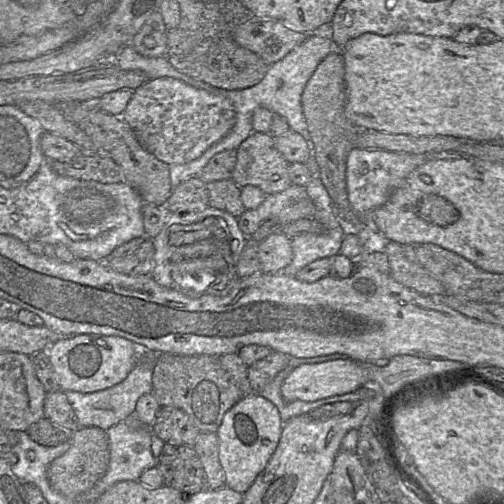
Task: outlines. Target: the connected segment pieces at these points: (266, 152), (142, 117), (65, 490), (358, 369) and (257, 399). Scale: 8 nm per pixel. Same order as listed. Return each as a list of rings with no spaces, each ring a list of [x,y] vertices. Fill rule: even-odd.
[[[253,132],[237,148],[237,158],[232,180],[240,188],[246,185],[258,187],[266,195],[281,192],[292,183],[289,177],[290,163],[277,150],[274,137],[268,133]]]
[[[171,77],[148,79],[133,90],[121,118],[131,127],[141,146],[167,165],[186,164],[199,158],[210,146],[227,135],[236,123],[236,113],[228,99]]]
[[[79,427],[71,433],[69,441],[69,449],[49,464],[47,478],[53,490],[67,498],[73,498],[89,491],[106,473],[110,448],[106,431],[97,427]]]
[[[351,359],[302,364],[293,369],[284,380],[281,394],[286,400],[316,401],[353,392],[369,381],[368,372]]]
[[[255,392],[241,399],[225,413],[216,433],[219,442],[219,461],[225,475],[225,486],[242,494],[248,491],[274,453],[280,440],[283,426],[284,423],[278,408],[271,401]]]

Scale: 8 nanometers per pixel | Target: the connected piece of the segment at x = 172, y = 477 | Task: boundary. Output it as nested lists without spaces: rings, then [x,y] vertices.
[[[165,443],[157,457],[155,467],[163,478],[163,485],[188,494],[195,494],[207,489],[205,471],[193,446]]]

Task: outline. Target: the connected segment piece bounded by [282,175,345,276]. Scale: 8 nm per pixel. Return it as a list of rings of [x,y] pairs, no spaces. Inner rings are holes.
[[[318,175],[312,176],[305,189],[315,205],[313,219],[320,222],[323,231],[320,234],[301,233],[292,239],[293,259],[282,273],[295,276],[307,264],[339,254],[345,227],[340,223],[335,210],[332,211],[330,196]]]

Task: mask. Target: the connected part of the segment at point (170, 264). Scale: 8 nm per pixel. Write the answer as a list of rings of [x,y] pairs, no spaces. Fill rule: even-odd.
[[[197,204],[196,207],[169,213],[167,223],[152,239],[155,249],[155,266],[151,276],[158,284],[192,298],[199,298],[203,295],[227,295],[239,281],[237,262],[246,241],[247,237],[238,226],[238,218],[209,205]]]

